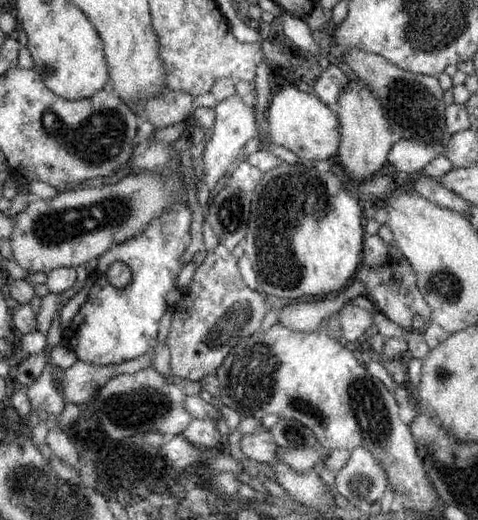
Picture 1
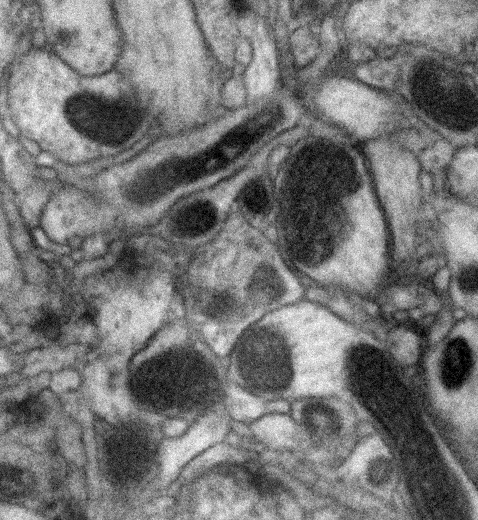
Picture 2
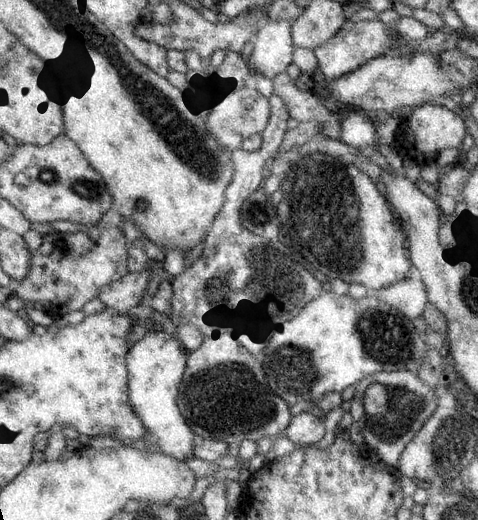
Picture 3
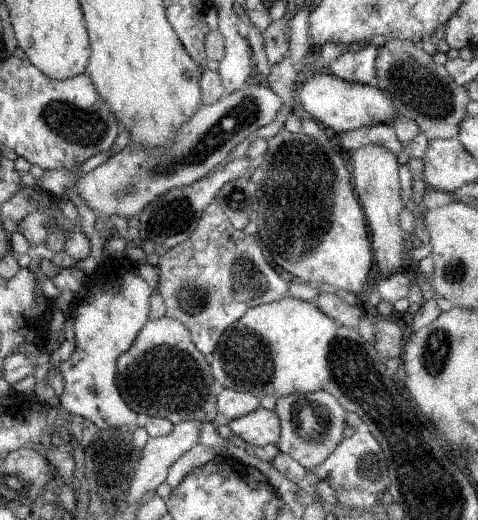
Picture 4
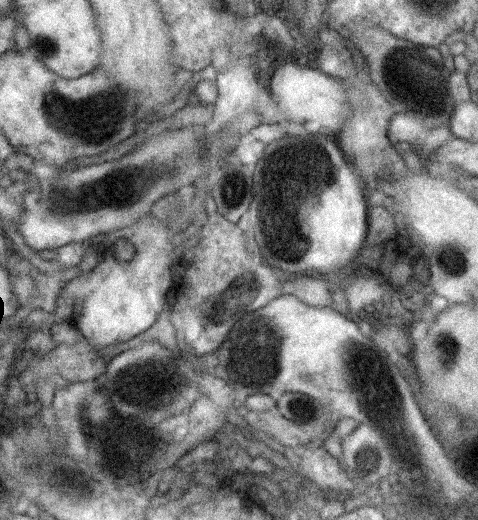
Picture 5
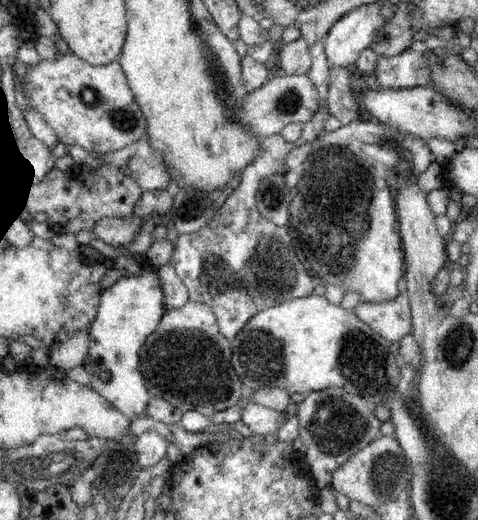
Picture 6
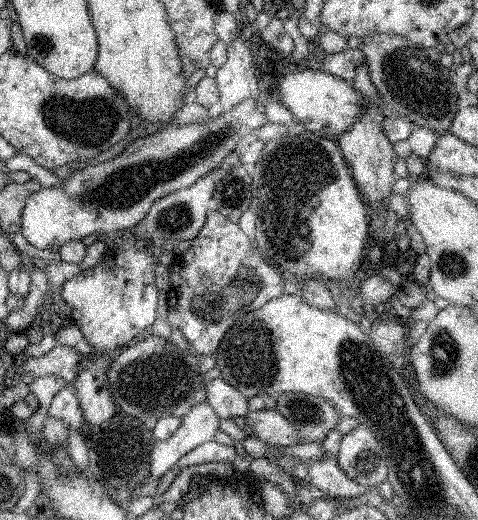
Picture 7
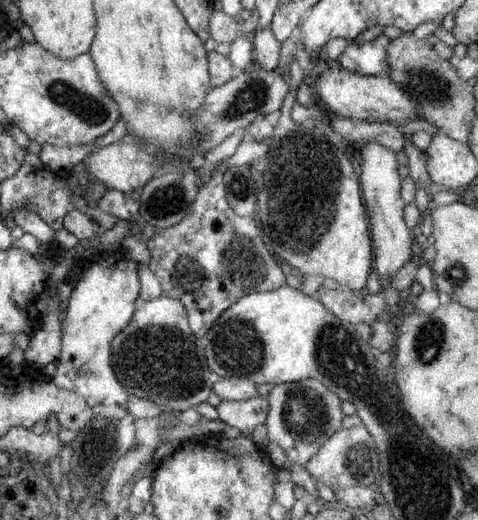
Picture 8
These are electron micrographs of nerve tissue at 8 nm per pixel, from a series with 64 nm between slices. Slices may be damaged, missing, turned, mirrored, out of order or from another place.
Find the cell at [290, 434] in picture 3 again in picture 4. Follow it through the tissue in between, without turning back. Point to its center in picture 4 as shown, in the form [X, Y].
[263, 428]

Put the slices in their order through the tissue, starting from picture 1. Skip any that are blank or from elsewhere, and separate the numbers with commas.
1, 5, 7, 2, 4, 8, 6, 3

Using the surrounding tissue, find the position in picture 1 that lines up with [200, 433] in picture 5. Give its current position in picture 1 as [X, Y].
[192, 458]

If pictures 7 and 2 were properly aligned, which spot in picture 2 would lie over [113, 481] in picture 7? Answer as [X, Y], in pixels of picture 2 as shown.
[125, 479]

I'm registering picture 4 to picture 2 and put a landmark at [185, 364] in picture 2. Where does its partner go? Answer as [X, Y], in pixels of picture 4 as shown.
[169, 364]

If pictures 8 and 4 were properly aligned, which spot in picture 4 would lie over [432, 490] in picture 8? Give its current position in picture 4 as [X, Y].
[445, 495]

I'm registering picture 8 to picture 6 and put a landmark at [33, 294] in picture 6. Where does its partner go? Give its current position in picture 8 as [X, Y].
[5, 290]

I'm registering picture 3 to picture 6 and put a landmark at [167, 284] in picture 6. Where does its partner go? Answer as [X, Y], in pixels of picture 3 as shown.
[181, 329]

